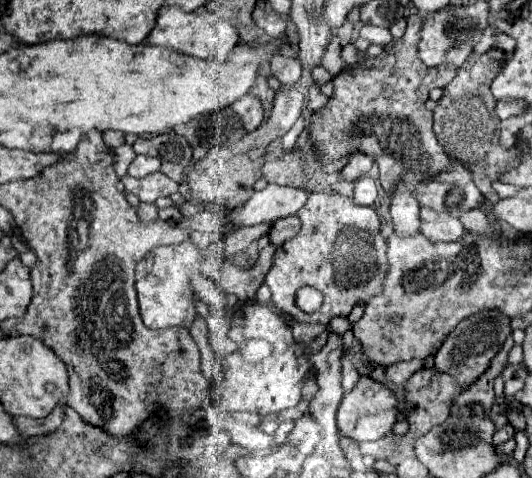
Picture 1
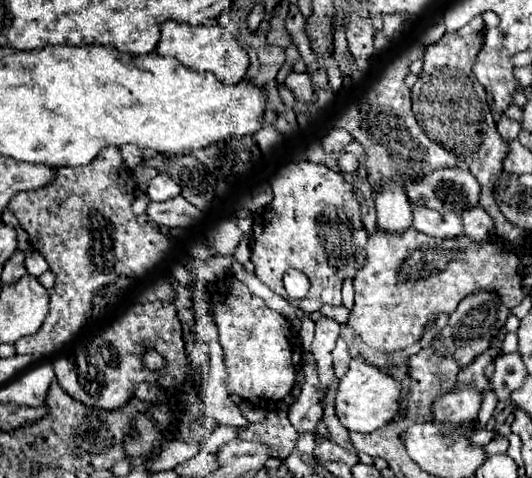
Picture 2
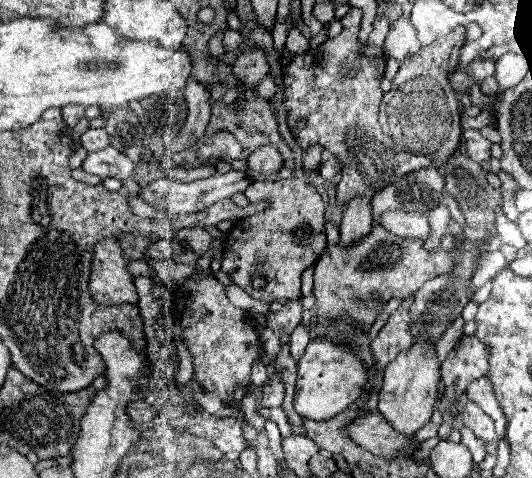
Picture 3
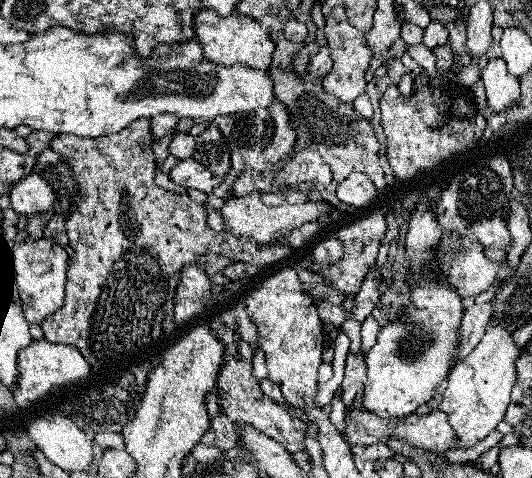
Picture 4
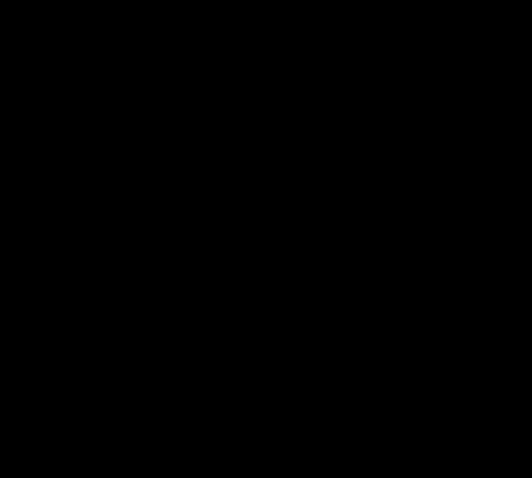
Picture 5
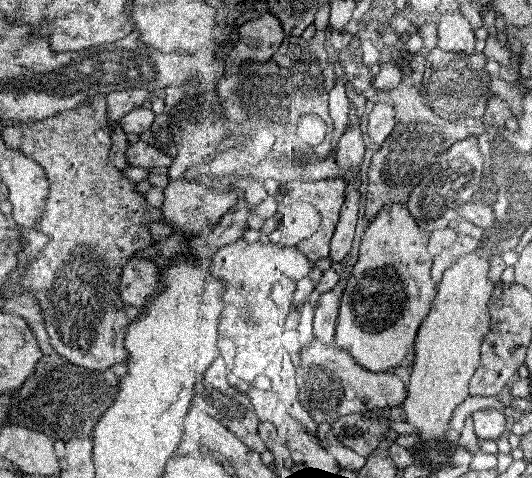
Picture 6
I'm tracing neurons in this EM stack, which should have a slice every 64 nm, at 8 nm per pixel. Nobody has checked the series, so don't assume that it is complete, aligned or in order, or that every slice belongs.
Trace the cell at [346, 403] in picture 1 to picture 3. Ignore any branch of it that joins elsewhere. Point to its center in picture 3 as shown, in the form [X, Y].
[332, 375]

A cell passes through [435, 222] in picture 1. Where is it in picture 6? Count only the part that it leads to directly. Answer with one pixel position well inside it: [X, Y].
[483, 216]

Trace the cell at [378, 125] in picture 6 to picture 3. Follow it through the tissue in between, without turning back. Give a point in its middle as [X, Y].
[329, 170]

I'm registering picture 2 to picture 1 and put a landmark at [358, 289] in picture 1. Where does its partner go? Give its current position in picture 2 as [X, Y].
[347, 276]

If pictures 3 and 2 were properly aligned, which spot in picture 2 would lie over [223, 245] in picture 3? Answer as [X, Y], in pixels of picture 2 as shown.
[251, 238]

